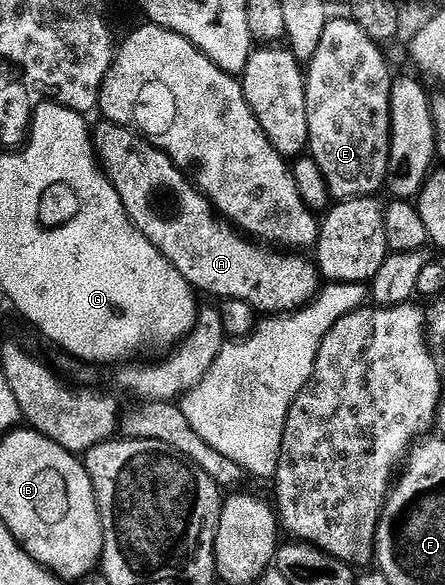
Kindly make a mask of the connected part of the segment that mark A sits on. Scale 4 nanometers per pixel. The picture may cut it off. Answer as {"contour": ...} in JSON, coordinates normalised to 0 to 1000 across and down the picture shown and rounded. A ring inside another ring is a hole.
{"contour":[[[231,203],[209,221],[209,246],[216,270],[249,318],[272,326],[272,347],[290,374],[380,443],[398,463],[427,484],[429,492],[449,503],[476,501],[485,511],[519,509],[542,513],[591,538],[643,538],[679,528],[721,492],[721,468],[706,444],[688,446],[688,438],[663,429],[620,429],[591,415],[548,409],[512,379],[494,374],[474,356],[463,337],[436,318],[427,303],[400,289],[360,255],[330,246],[319,234],[276,221],[270,214]]]}

